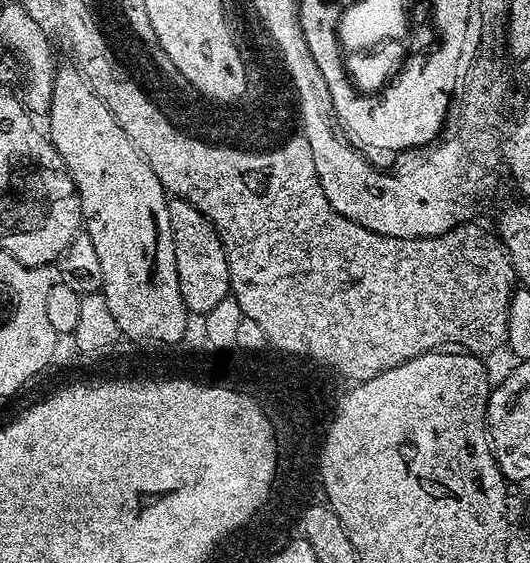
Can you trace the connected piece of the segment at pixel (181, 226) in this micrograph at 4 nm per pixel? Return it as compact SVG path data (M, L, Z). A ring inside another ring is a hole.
M181 199L171 200L170 222L174 232L180 295L191 314L205 315L208 311L212 311L212 307L216 307L216 303L220 303L220 299L224 299L230 293L226 248L222 246L222 240L214 230L214 224L192 203Z

